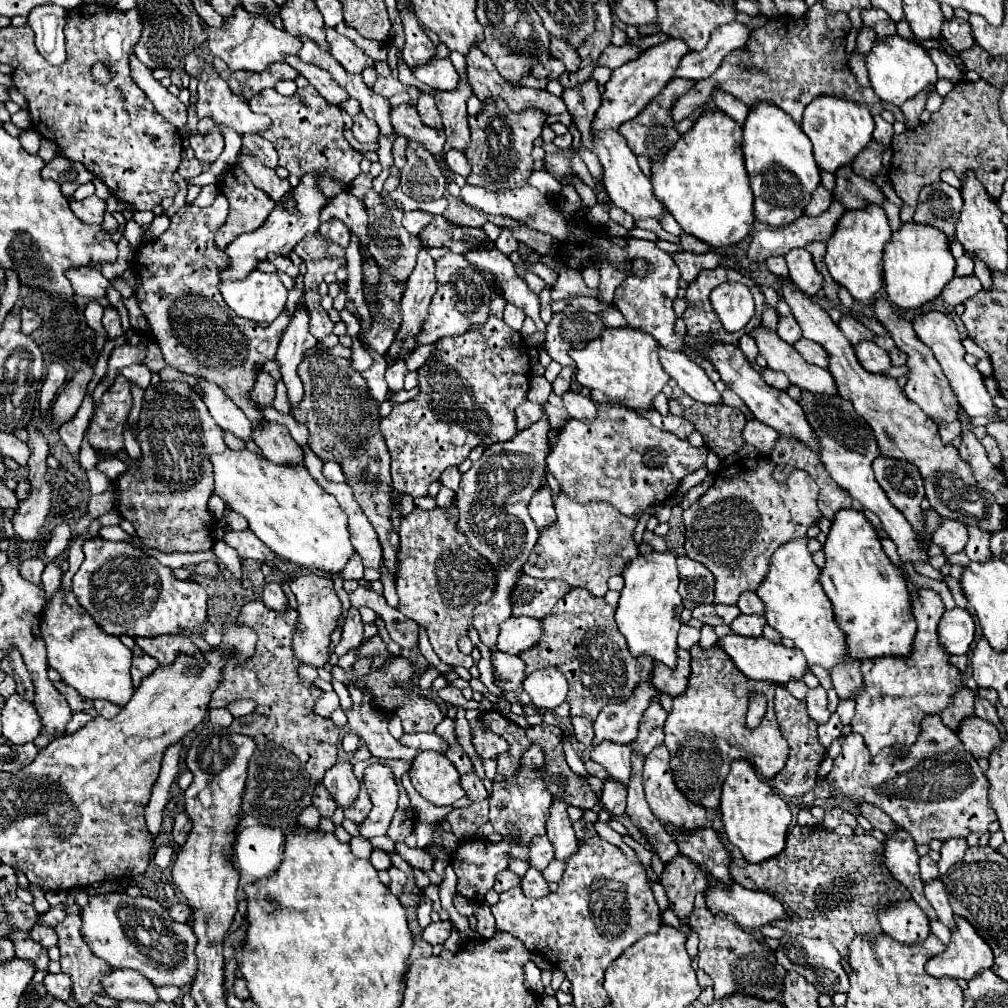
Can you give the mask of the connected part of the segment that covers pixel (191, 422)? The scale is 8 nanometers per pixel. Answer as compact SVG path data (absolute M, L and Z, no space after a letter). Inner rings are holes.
M162 381L158 387L146 389L144 403L142 403L142 415L140 415L140 433L136 437L142 449L142 457L138 461L132 461L122 451L118 459L122 459L128 465L128 471L116 481L116 487L120 491L116 509L124 519L128 519L134 525L136 537L144 545L154 547L162 553L176 553L176 551L194 553L194 551L212 549L214 519L206 507L214 491L210 455L222 453L226 449L222 433L224 431L212 421L202 397L188 383Z

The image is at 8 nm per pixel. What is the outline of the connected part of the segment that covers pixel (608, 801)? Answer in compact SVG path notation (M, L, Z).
M608 779L602 789L604 809L612 815L624 815L626 809L626 785L618 785L618 781Z

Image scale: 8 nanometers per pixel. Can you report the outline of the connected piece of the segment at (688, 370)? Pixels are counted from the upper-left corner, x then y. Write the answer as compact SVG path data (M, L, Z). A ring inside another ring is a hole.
M660 347L660 361L664 371L678 383L678 387L688 393L694 401L706 405L722 405L722 395L716 391L714 381L706 375L706 371L688 359L684 353L666 351Z

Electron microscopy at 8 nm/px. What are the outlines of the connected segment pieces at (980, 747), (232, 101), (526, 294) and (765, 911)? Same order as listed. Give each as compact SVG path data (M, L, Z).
M966 717L958 727L958 737L964 743L966 751L974 757L988 757L996 745L1000 745L998 729L980 717Z
M188 53L186 59L184 59L184 69L186 73L190 75L190 79L196 79L198 81L198 103L196 103L196 113L198 117L214 117L218 125L228 125L232 129L236 129L240 135L244 133L260 133L264 129L268 129L270 125L270 117L266 115L258 115L258 113L252 113L248 101L244 97L238 97L236 93L232 93L230 85L226 79L220 77L220 73L216 71L214 63L200 57L198 53Z
M496 247L478 249L478 251L468 253L466 259L470 263L474 263L476 267L482 267L482 269L484 269L484 263L488 263L486 267L490 271L494 271L496 277L498 277L498 287L504 293L504 299L508 303L520 307L528 317L534 319L536 325L544 327L544 321L540 319L540 299L538 299L538 295L528 289L528 285L516 273L512 261L504 253L498 253Z
M732 883L730 887L708 887L704 895L710 913L718 915L722 911L726 915L732 915L738 925L748 931L760 929L774 919L786 917L778 899L762 891L744 889L738 883Z

